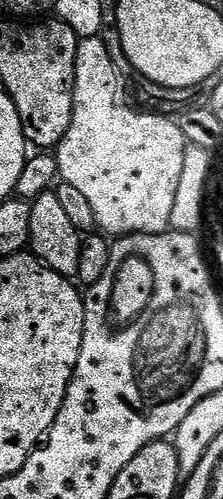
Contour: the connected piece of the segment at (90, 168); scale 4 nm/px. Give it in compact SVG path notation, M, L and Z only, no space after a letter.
M100 37L81 39L78 42L73 116L63 141L55 148L57 171L61 174L59 179L67 185L75 185L75 189L87 197L87 202L95 213L97 227L106 236L162 235L164 231L170 230L187 142L181 126L172 118L144 115L143 112L128 107L125 104L125 87L121 81L123 75L117 71Z

